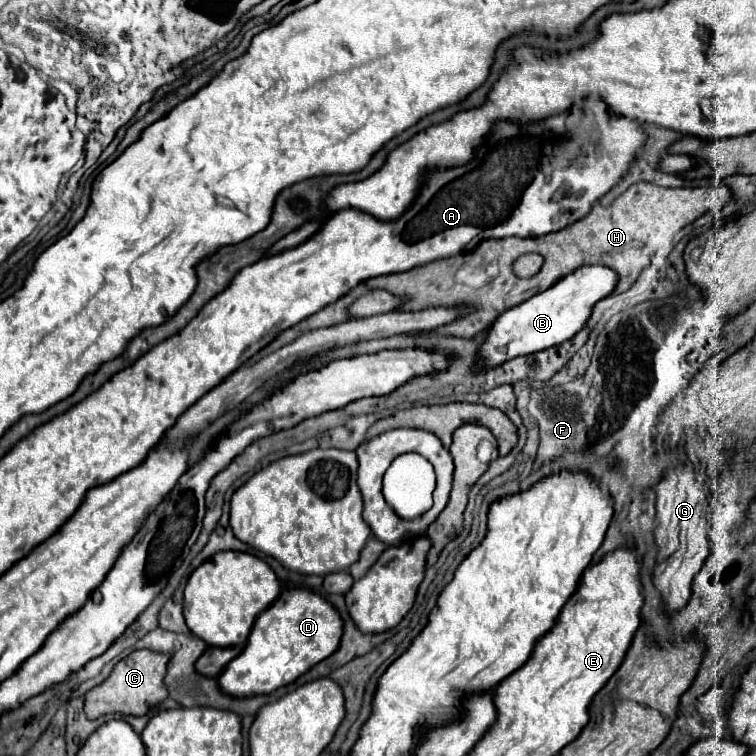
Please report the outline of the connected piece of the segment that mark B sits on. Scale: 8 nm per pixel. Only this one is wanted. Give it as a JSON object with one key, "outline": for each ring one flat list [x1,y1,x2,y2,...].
{"outline":[[581,266,569,276,561,278,557,284,547,288,545,292,529,298,527,302,507,310,501,314,491,326,487,340,481,346,481,362,479,368,499,366,511,358,527,356,551,346,559,346,565,340,571,340,583,326,587,324,593,306,611,296,617,286,617,272,607,266]]}

